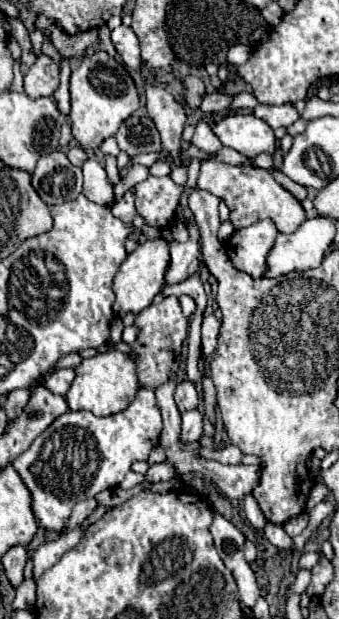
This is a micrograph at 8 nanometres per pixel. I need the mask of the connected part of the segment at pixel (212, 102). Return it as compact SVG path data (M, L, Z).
M214 92L214 94L204 96L204 100L200 104L200 110L202 110L204 116L212 118L216 114L226 114L230 102L232 102L232 96L226 96L224 92Z

